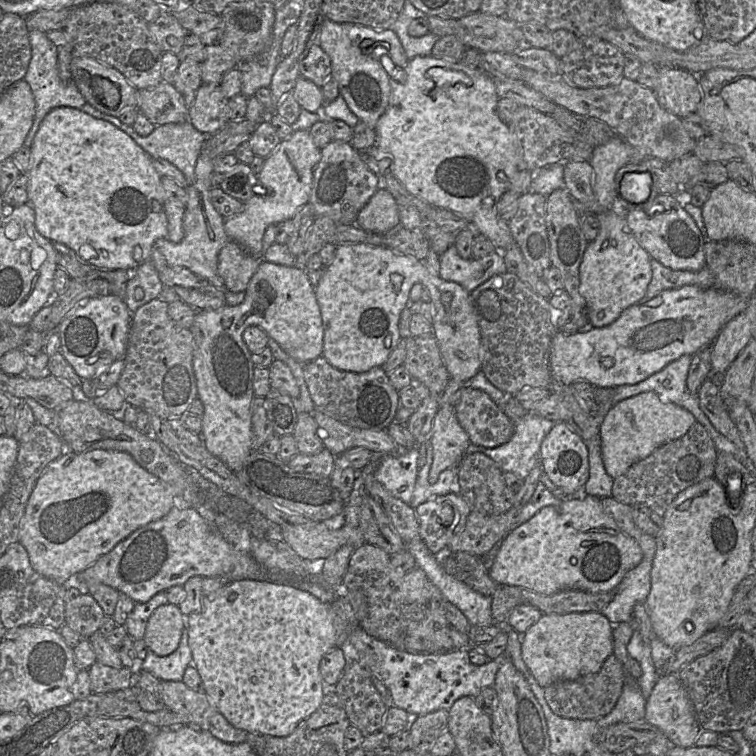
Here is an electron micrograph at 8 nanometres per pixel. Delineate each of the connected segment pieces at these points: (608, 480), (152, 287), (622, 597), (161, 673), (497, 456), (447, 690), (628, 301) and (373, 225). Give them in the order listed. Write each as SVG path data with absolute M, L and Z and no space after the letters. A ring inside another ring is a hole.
M600 434L585 443L589 454L589 478L582 493L599 498L612 497L614 479L607 474L603 464Z
M147 260L137 269L128 270L128 282L124 301L131 313L154 299L159 299L164 289L164 285L160 279L159 272L156 270L153 261ZM136 288L142 288L144 297L142 300L136 300L134 291Z
M643 558L635 568L624 575L614 589L612 600L601 611L601 614L611 624L615 625L620 622L632 624L632 612L635 604L644 603L649 594L651 567L652 560Z
M184 615L184 629L179 647L168 656L158 656L148 648L145 659L140 663L140 668L143 671L148 671L156 676L161 681L182 681L186 668L192 664L193 656L188 643L188 615Z
M528 412L514 422L514 434L512 438L505 444L494 448L486 448L483 446L469 444L466 454L481 452L494 460L503 472L512 472L518 478L524 481L530 471L540 464L540 447L545 436L550 432L556 422L542 418L535 413Z
M361 627L354 629L349 635L348 640L340 648L345 653L345 657L347 658L347 663L350 660L358 660L361 663L363 663L365 667L369 670L369 672L371 673L371 676L377 677L389 689L391 696L392 696L392 702L394 706L406 710L412 716L412 718L414 718L414 716L425 715L425 714L434 712L439 709L449 710L454 704L454 702L463 696L471 696L474 698L485 687L493 686L496 673L500 665L499 659L491 659L486 664L479 665L479 666L474 665L473 663L471 663L469 659L468 649L451 650L448 652L441 652L441 653L421 653L421 652L408 652L405 650L398 650L397 648L368 635Z
M613 210L596 215L600 229L597 237L587 243L579 267L579 292L586 301L590 326L601 328L613 323L626 308L645 297L652 270L651 256L633 236L624 217Z
M383 188L376 191L356 218L359 228L375 234L385 234L399 224L399 205L390 192Z

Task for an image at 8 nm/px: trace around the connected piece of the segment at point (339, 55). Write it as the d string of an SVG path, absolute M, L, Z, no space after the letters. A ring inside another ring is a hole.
M324 19L318 43L331 60L331 76L337 81L339 93L347 106L360 121L375 129L389 102L390 77L379 60L373 60L366 54L370 53L374 47L382 46L388 49L392 62L404 69L409 59L397 35L390 29L375 30L359 24L340 24ZM365 39L372 40L374 45L362 50L360 44Z

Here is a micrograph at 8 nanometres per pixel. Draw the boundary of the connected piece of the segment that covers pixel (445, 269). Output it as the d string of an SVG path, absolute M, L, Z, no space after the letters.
M454 244L439 255L439 260L439 277L460 284L469 293L492 276L507 272L503 251L497 248L479 259L463 259Z

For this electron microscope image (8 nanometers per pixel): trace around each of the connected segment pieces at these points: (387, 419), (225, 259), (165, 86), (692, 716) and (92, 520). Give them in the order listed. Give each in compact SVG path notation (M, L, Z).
M320 356L311 362L304 364L304 377L311 398L315 404L315 408L332 418L353 427L371 430L386 430L401 406L399 403L399 392L390 383L388 374L382 367L374 367L363 373L343 371L332 366L324 356Z
M229 241L218 254L218 274L223 279L225 290L231 292L244 292L255 274L260 260L250 255L242 246Z
M164 81L155 87L137 90L137 108L155 126L189 121L189 109L186 107L183 97L174 85Z
M663 674L659 677L646 700L645 713L645 720L656 726L675 746L694 746L702 731L694 706L677 674Z
M104 449L65 452L48 464L37 480L21 520L19 542L27 550L37 573L59 584L69 585L119 542L139 528L165 517L177 504L174 489L141 467L126 452Z

